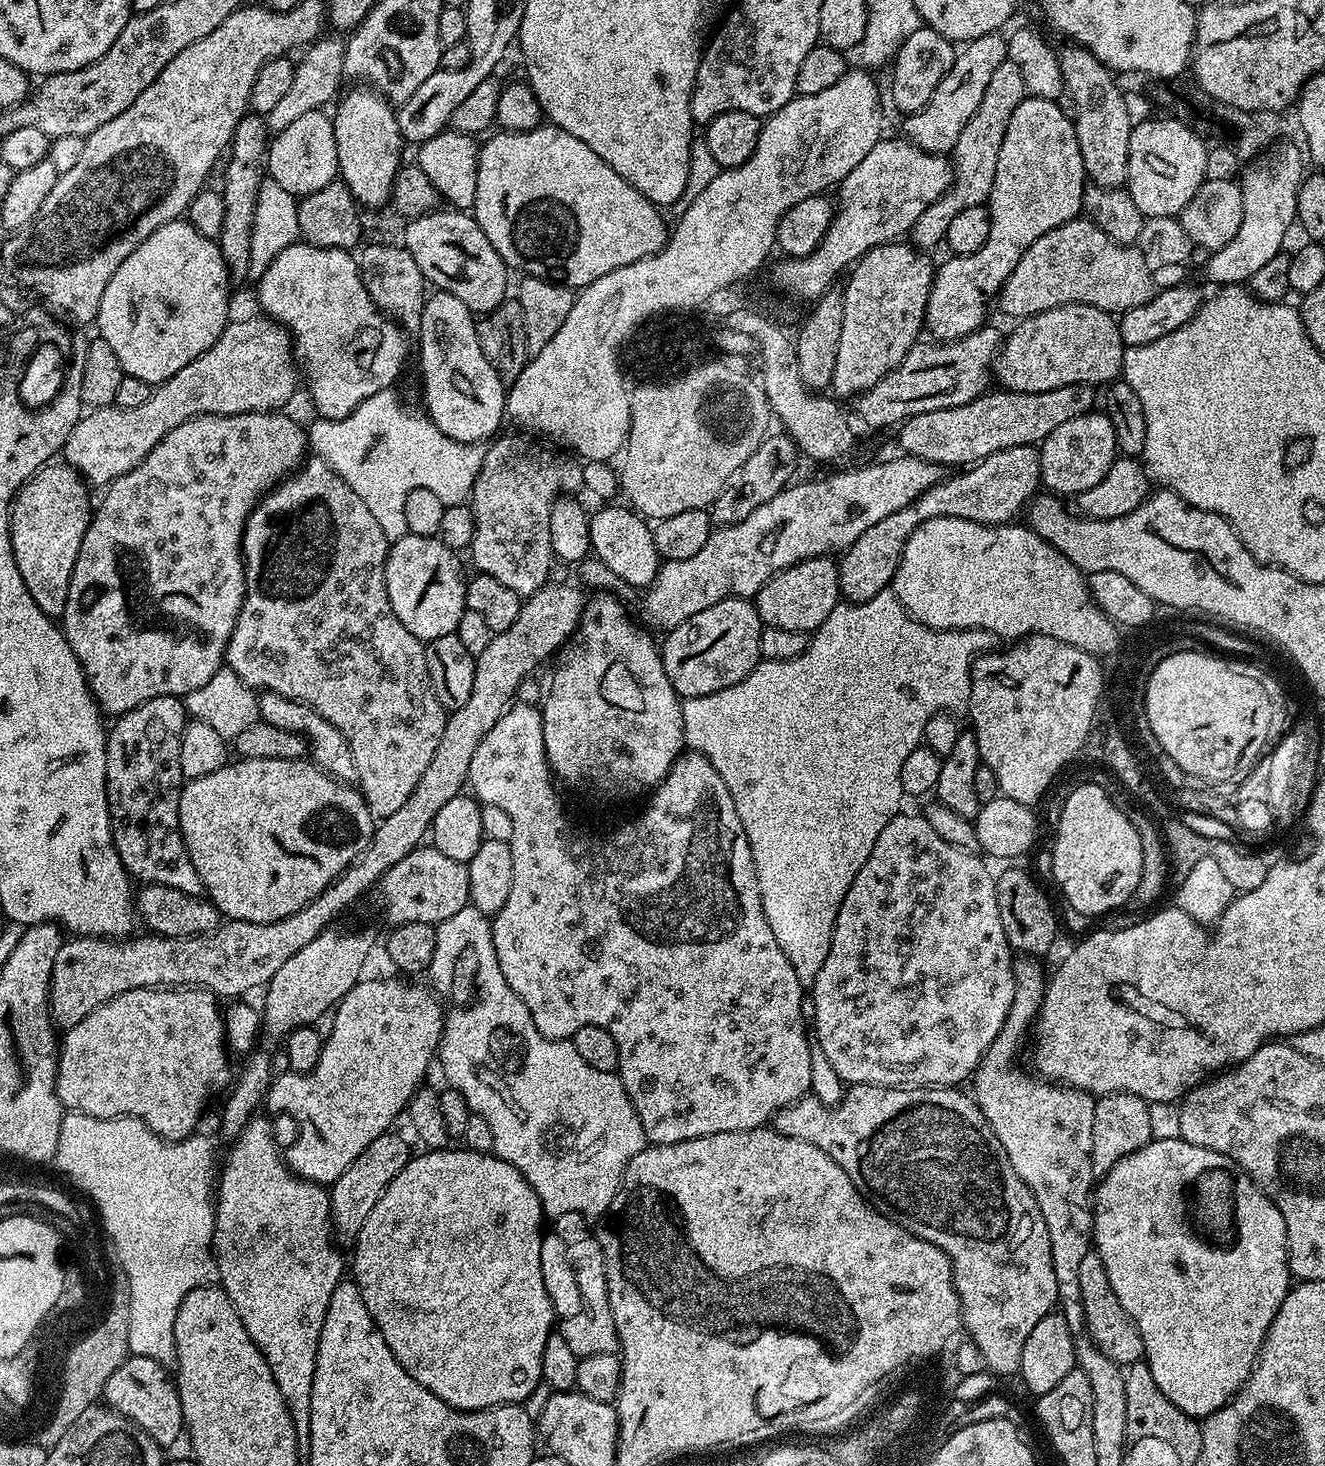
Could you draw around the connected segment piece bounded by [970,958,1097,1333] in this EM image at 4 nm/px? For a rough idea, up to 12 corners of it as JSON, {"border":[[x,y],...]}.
{"border":[[1039,959],[971,1095],[1046,1230],[1059,1311],[1083,1333],[1097,1097],[1020,1069]]}

